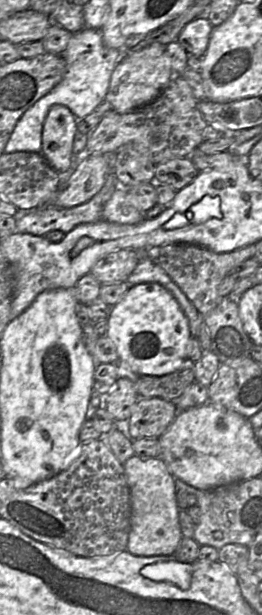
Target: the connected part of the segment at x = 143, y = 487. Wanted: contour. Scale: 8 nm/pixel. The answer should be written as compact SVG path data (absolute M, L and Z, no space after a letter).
M133 455L123 464L123 470L131 497L127 551L143 557L174 555L182 538L174 476L160 457L142 458Z

